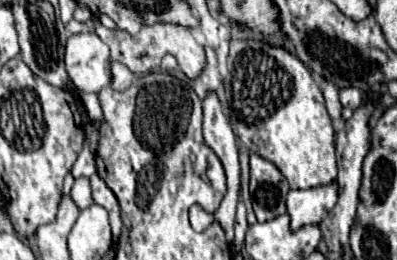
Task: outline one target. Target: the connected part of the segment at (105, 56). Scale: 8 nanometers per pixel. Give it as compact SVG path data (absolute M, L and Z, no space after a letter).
M96 33L72 35L66 43L66 71L80 91L98 93L112 83L110 49Z

